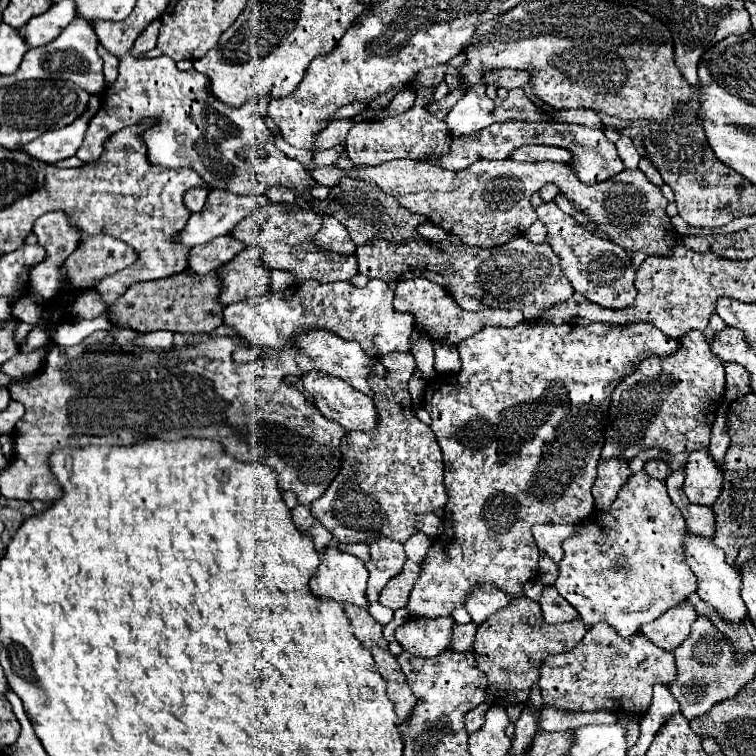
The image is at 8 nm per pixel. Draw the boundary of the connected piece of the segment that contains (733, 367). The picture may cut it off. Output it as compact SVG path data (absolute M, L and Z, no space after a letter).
M726 362L724 368L726 368L726 392L724 392L726 402L732 402L734 398L738 398L742 394L752 392L750 374L740 364Z

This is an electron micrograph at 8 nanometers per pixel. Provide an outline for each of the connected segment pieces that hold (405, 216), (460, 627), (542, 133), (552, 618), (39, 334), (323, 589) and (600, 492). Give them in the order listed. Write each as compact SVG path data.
M344 178L344 182L338 182L330 188L326 200L316 200L310 208L314 212L338 218L356 246L362 246L372 238L384 238L390 242L408 242L414 238L418 240L420 234L416 232L416 226L428 222L426 216L410 212L408 208L400 206L396 198L384 194L378 186L372 186L372 182L360 182L360 178Z
M468 622L468 624L454 624L454 626L452 626L452 642L448 644L448 650L472 652L476 628L478 628L478 626L476 626L474 622Z
M500 122L492 124L490 128L472 134L472 136L456 136L452 140L448 156L440 158L438 164L448 170L460 170L472 166L476 160L506 160L512 150L524 144L546 144L546 146L560 146L572 152L572 166L574 174L580 178L584 184L596 184L604 182L618 172L624 170L624 164L618 158L616 146L606 140L604 132L596 128L586 128L586 126L576 126L576 124L554 124L554 122Z
M546 586L546 588L542 590L540 606L542 606L544 620L546 620L548 624L570 622L570 620L576 620L576 618L578 618L576 610L558 594L556 586Z
M34 328L30 334L28 334L28 340L26 340L26 344L22 346L22 350L20 352L24 352L24 354L30 354L34 348L40 348L44 342L48 342L50 340L50 336L48 336L48 332L44 330L44 328Z
M328 548L322 554L318 572L310 580L310 590L320 600L334 600L338 604L368 606L366 600L368 570L364 562L338 548Z
M610 458L598 462L598 478L594 482L592 494L596 508L608 508L610 502L616 500L620 488L628 482L632 476L632 470L628 468L628 462L622 458Z

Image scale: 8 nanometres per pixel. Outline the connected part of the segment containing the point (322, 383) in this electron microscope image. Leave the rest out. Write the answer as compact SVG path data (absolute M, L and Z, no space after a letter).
M308 372L302 378L306 392L310 392L310 396L316 402L316 408L328 418L328 420L336 420L338 424L342 424L346 430L362 430L368 432L372 428L378 426L378 410L374 406L374 402L364 396L362 392L354 390L348 382L322 374L322 372Z

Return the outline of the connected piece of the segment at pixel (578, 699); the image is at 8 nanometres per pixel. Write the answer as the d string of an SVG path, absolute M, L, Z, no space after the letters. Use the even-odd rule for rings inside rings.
M600 622L588 628L586 636L568 652L548 656L540 668L542 700L562 710L610 710L622 714L636 710L644 714L650 706L652 686L656 682L670 684L676 678L672 652L654 646L642 634L622 638L614 628Z

